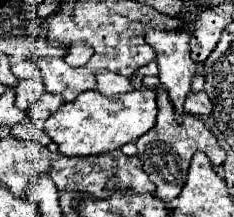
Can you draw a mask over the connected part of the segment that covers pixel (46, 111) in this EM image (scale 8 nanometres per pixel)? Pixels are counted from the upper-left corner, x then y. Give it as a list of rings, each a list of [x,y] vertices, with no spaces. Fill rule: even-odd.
[[[44,92],[44,96],[36,104],[32,104],[32,108],[28,110],[28,118],[30,120],[48,120],[62,106],[62,102],[64,102],[62,96]]]

